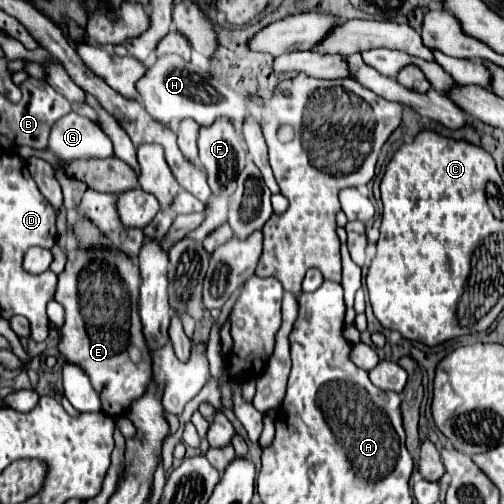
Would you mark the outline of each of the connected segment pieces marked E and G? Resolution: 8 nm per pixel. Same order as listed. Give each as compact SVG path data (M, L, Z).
M97 249L97 251L71 251L71 267L59 275L55 301L65 307L65 325L63 337L59 341L59 351L67 361L81 365L89 377L93 389L99 393L109 407L103 407L103 413L109 417L121 417L129 411L131 401L141 397L151 381L151 353L141 337L139 321L139 269L125 255L115 249Z
M69 113L51 127L49 147L59 159L93 159L111 157L111 139L101 131L95 121Z

